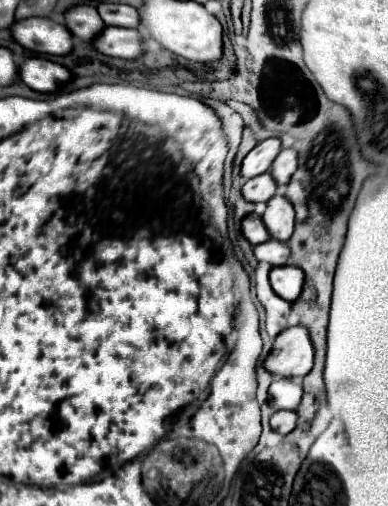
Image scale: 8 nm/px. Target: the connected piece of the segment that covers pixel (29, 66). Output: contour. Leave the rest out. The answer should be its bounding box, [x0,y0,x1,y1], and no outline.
[18,57,72,93]

